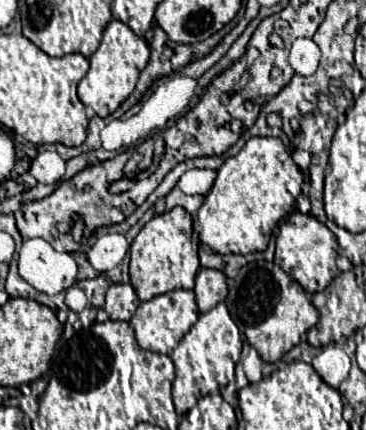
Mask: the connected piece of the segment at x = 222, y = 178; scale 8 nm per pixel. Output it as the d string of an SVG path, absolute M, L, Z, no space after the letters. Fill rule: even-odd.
M252 137L238 155L228 157L218 169L214 187L198 211L200 241L220 255L264 251L272 229L286 217L296 201L294 192L301 192L302 181L302 171L292 161L290 147L278 137Z

